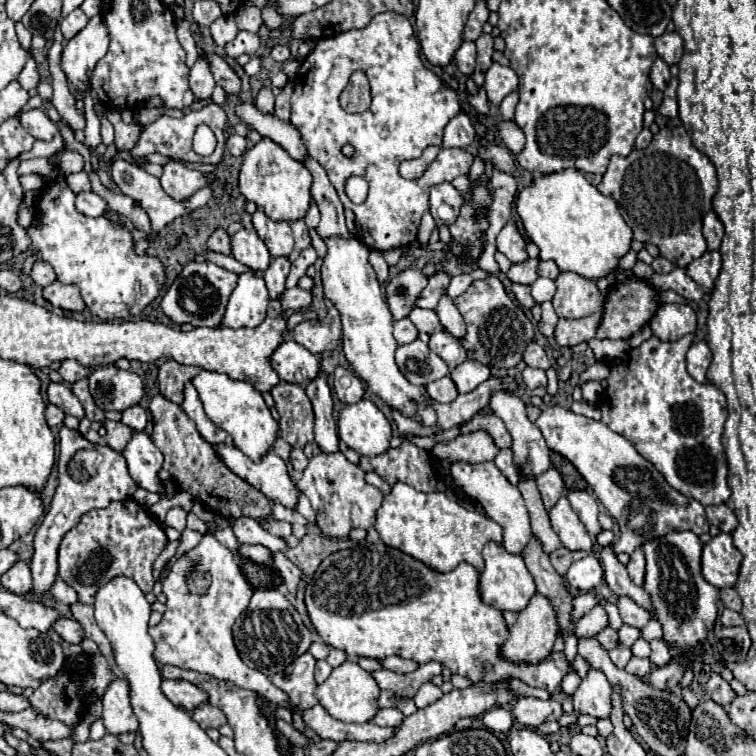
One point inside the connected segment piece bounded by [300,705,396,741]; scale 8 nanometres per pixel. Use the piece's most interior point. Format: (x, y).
(318, 718)

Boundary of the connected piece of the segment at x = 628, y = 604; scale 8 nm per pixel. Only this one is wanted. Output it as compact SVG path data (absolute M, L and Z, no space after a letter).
M618 597L618 609L620 609L624 623L638 627L638 629L642 629L650 619L650 613L630 597Z

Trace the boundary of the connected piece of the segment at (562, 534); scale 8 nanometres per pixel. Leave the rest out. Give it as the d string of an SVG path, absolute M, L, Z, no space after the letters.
M562 497L554 509L550 511L550 523L556 535L560 537L560 543L570 551L592 551L592 539L574 513L574 509L568 505L568 499Z

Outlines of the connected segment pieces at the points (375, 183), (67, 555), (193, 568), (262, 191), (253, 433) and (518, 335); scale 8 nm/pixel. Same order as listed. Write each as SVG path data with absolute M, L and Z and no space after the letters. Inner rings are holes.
M380 13L364 29L320 39L314 45L294 79L290 121L300 131L308 155L326 169L342 205L354 211L358 239L368 249L388 251L416 241L420 219L428 211L428 191L432 185L468 173L474 161L472 153L466 149L440 147L444 125L458 113L458 93L444 87L442 81L424 67L410 21L398 13ZM354 71L366 73L372 91L372 105L360 115L346 113L338 103ZM344 145L354 147L352 157L342 153ZM430 145L440 147L440 153L426 167L422 177L400 177L400 163L418 159ZM352 175L366 179L370 187L368 199L360 205L352 203L344 191L344 183Z
M134 499L114 501L106 509L86 513L80 525L66 533L58 551L58 577L78 593L80 603L94 603L100 585L106 585L116 575L132 577L144 593L150 593L154 587L152 567L166 543L164 531L142 505Z
M204 535L202 541L200 541L194 549L190 549L184 557L180 557L180 559L172 565L168 577L164 579L162 591L164 591L164 595L168 597L164 617L162 617L162 621L160 621L156 627L150 627L150 629L148 629L150 635L152 635L152 639L154 639L154 645L156 645L156 649L154 649L154 659L156 659L158 663L162 663L162 665L176 665L176 667L182 667L182 669L192 669L192 671L208 673L208 675L212 675L212 677L216 677L216 679L232 681L232 683L236 683L236 685L242 687L242 689L256 691L260 697L272 701L274 705L280 705L280 707L284 707L284 709L294 711L294 705L292 705L292 701L288 699L288 695L286 695L284 691L280 691L278 687L274 687L272 681L270 681L264 673L260 673L260 671L256 671L256 669L250 669L250 667L240 659L240 655L238 655L238 651L236 651L236 647L234 647L232 625L234 625L236 617L246 609L246 605L248 605L248 601L250 601L252 593L254 593L254 587L252 587L252 585L246 581L246 577L242 575L242 569L240 569L238 561L236 561L236 557L234 557L234 553L232 553L230 549L222 547L212 535ZM190 573L208 573L208 575L210 575L210 581L212 581L212 583L210 583L208 591L206 591L204 595L198 595L198 593L190 593L190 591L188 591L188 583L186 583L186 581L188 581Z
M262 139L252 149L246 151L240 169L240 193L248 201L254 201L270 219L274 221L304 219L312 203L310 187L312 175L308 173L308 169L304 169L300 161L288 157L288 153L272 139Z
M202 371L192 379L200 401L204 403L204 411L214 425L228 431L232 435L234 445L248 455L252 461L260 461L274 445L278 437L278 421L272 417L268 405L264 403L260 391L248 381L232 381L228 375Z
M490 275L484 281L472 281L466 293L458 297L458 311L464 315L464 321L466 321L466 335L460 339L460 343L468 351L468 359L472 361L484 363L494 369L510 369L522 361L524 349L528 347L528 343L534 341L534 325L528 321L524 311L508 297L502 281L494 275Z

